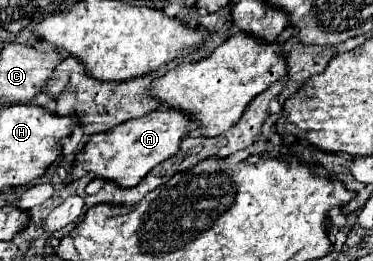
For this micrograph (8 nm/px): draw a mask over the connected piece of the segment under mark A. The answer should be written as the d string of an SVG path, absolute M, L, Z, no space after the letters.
M154 110L142 118L128 120L120 126L114 126L108 132L100 132L90 136L86 146L76 154L76 160L72 164L72 172L68 178L64 178L64 184L70 184L74 180L80 180L86 174L92 174L94 178L110 180L116 186L132 188L136 186L154 166L160 162L172 158L172 154L178 152L178 146L182 138L188 132L190 118L186 114L180 114L180 110Z

